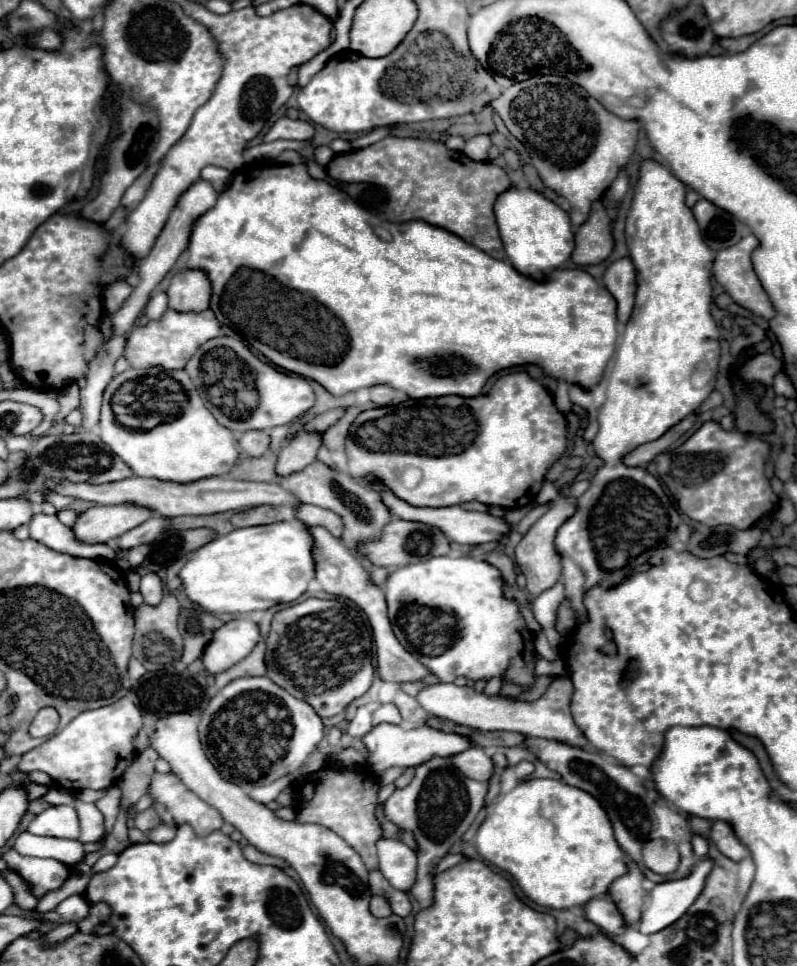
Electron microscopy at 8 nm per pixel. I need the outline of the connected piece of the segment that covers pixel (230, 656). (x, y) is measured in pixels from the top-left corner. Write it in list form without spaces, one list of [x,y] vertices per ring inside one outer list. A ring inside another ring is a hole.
[[[233,618],[231,622],[223,624],[219,630],[215,630],[213,640],[201,658],[207,674],[219,674],[235,666],[255,648],[259,640],[259,626],[245,618]]]

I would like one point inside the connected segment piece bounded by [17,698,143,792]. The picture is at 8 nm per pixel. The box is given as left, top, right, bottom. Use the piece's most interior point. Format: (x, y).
(93, 750)

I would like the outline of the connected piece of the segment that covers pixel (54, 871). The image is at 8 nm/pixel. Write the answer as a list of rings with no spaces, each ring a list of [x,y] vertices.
[[[15,850],[5,852],[1,858],[9,864],[11,870],[15,870],[29,882],[35,896],[39,898],[51,890],[57,890],[71,874],[71,868],[63,866],[63,862],[55,862],[49,858],[27,858],[17,854]]]

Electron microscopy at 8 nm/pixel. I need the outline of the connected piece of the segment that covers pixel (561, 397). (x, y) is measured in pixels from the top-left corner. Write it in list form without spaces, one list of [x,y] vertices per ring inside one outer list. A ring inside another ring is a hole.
[[[560,381],[554,394],[555,404],[563,414],[570,412],[573,405],[568,395],[568,386],[567,382]]]

